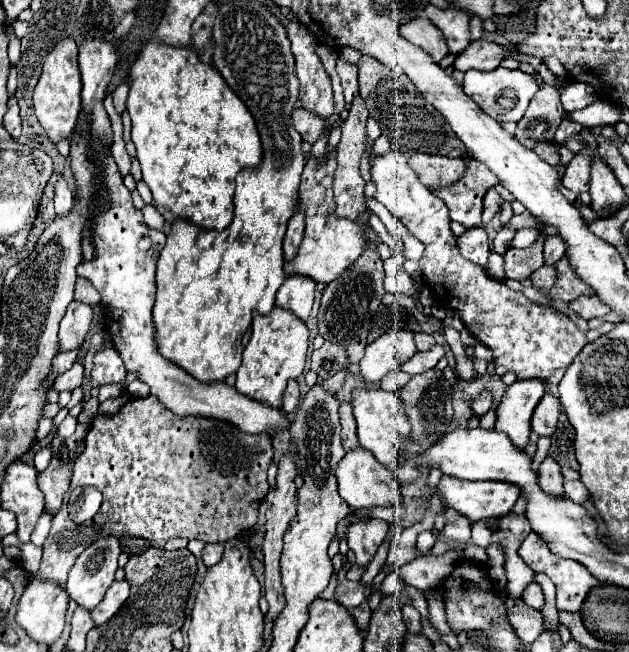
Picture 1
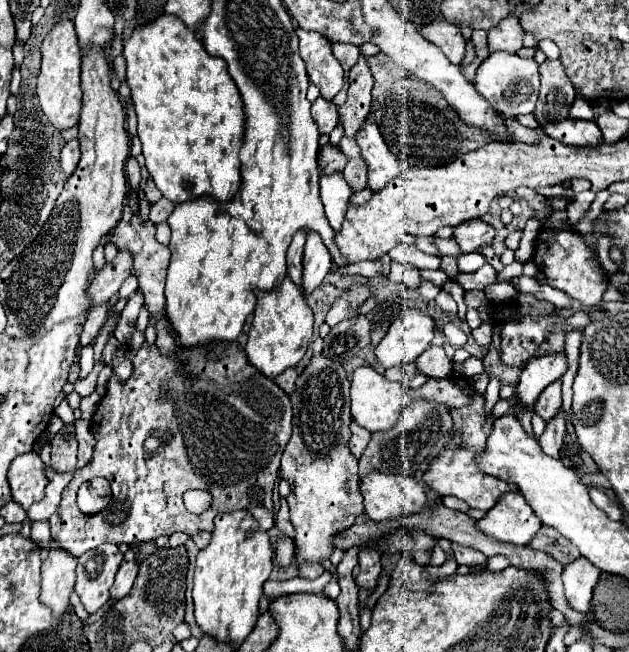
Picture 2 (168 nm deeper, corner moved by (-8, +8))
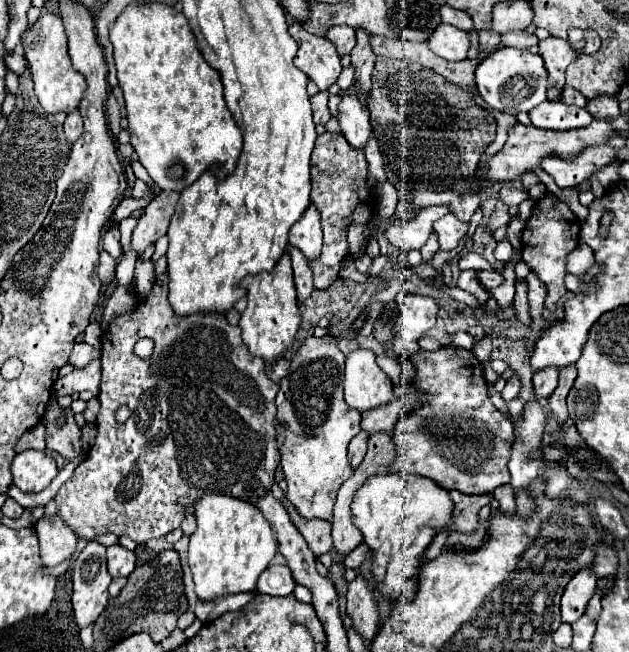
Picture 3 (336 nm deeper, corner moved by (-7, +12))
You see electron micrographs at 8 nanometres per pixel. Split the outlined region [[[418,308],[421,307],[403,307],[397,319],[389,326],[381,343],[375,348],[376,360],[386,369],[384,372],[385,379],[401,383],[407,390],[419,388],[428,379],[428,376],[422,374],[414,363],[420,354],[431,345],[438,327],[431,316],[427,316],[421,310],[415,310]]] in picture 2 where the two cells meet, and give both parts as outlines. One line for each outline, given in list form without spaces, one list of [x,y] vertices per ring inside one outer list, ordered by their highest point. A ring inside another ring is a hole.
[[[411,306],[403,307],[397,319],[389,326],[387,334],[385,334],[381,343],[375,348],[375,357],[385,369],[393,368],[393,366],[415,363],[415,360],[425,351],[435,336],[436,328],[435,320],[431,316],[427,316],[421,310],[415,310],[421,307]]]
[[[406,363],[393,368],[388,368],[384,372],[385,379],[401,383],[405,389],[416,389],[428,379],[428,376],[417,369],[417,365],[414,363]]]

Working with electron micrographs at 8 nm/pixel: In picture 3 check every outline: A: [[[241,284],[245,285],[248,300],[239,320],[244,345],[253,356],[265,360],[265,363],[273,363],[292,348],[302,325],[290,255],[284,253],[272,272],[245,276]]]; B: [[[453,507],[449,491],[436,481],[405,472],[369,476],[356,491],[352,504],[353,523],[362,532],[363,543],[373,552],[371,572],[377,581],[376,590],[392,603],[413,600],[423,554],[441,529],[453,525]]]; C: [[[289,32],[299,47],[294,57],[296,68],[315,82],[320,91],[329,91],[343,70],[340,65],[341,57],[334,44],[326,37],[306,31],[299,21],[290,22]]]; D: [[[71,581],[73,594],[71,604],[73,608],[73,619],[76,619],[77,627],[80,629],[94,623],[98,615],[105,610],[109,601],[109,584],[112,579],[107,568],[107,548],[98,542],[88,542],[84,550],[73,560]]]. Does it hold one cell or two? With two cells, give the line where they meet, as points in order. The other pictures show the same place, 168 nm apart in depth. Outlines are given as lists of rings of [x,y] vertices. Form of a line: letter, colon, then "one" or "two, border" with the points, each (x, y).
A: one
B: one
C: one
D: one

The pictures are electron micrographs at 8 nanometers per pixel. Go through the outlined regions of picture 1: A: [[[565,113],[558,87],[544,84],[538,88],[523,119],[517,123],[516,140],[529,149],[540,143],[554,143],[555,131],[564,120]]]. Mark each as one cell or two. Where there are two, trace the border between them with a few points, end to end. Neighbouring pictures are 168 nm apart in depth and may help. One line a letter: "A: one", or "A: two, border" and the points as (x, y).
A: one

